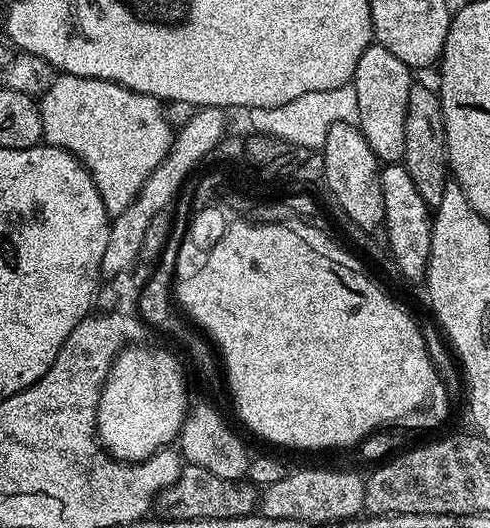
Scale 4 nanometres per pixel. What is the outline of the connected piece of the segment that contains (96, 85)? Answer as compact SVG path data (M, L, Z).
M60 73L54 84L38 99L38 103L43 142L48 146L68 150L91 173L108 215L121 214L125 208L129 208L129 204L133 204L145 180L149 180L152 172L171 151L173 126L167 120L164 103L148 94L133 92L116 82Z

